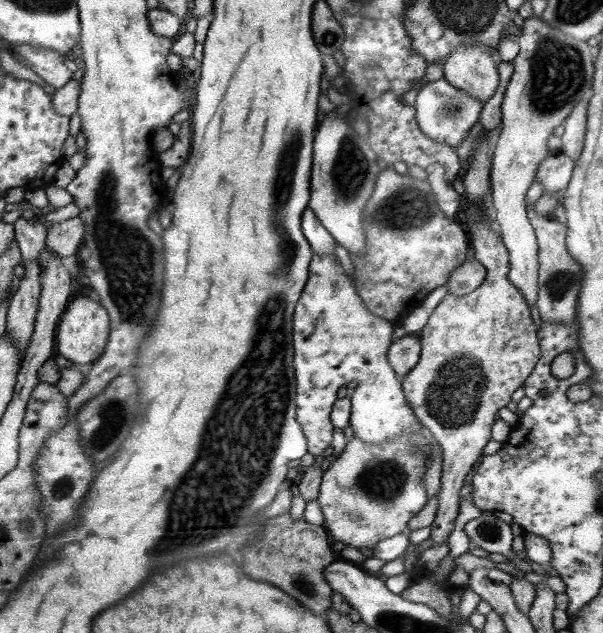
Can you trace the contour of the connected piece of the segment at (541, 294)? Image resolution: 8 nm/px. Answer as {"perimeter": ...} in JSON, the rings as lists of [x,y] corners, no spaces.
{"perimeter":[[[534,203],[527,204],[527,216],[535,229],[538,244],[538,296],[536,305],[542,322],[572,324],[578,311],[578,293],[582,289],[584,272],[582,266],[566,249],[566,224],[558,222],[553,214],[542,216],[536,214]]]}

